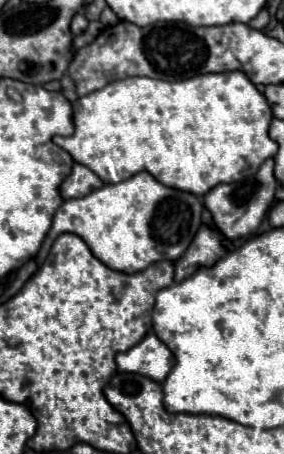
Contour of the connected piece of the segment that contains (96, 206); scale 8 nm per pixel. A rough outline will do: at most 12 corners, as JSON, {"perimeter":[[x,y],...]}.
{"perimeter":[[141,171],[65,199],[77,233],[107,267],[179,259],[203,203]]}

